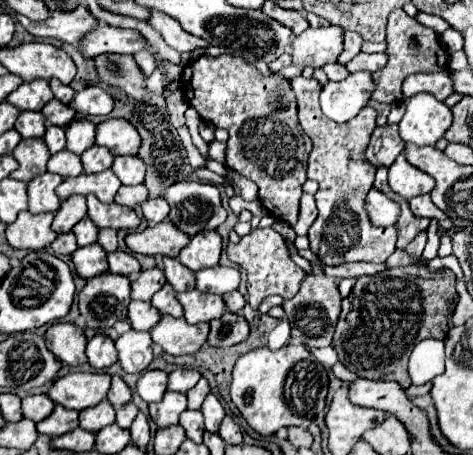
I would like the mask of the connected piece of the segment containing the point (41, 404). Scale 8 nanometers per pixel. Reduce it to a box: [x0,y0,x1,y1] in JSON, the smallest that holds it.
[21,394,55,424]

